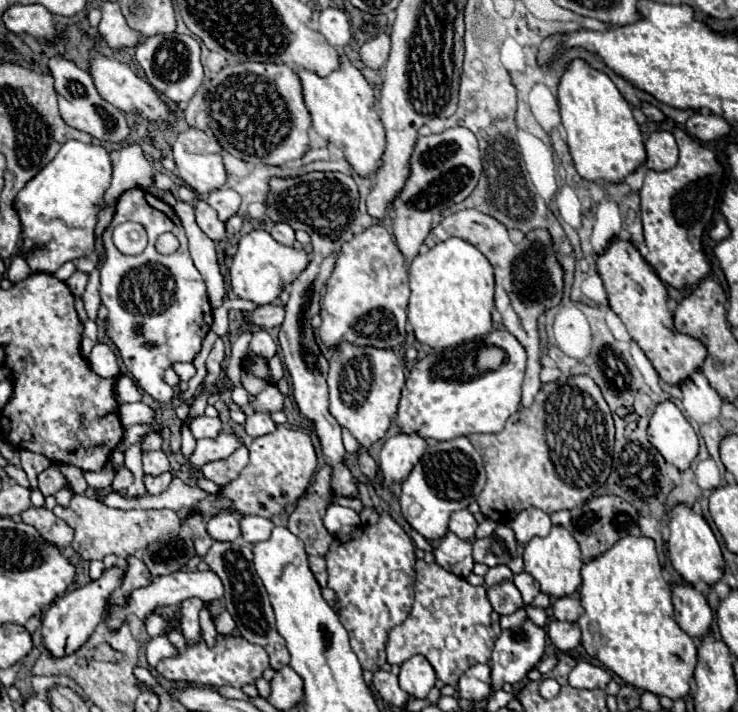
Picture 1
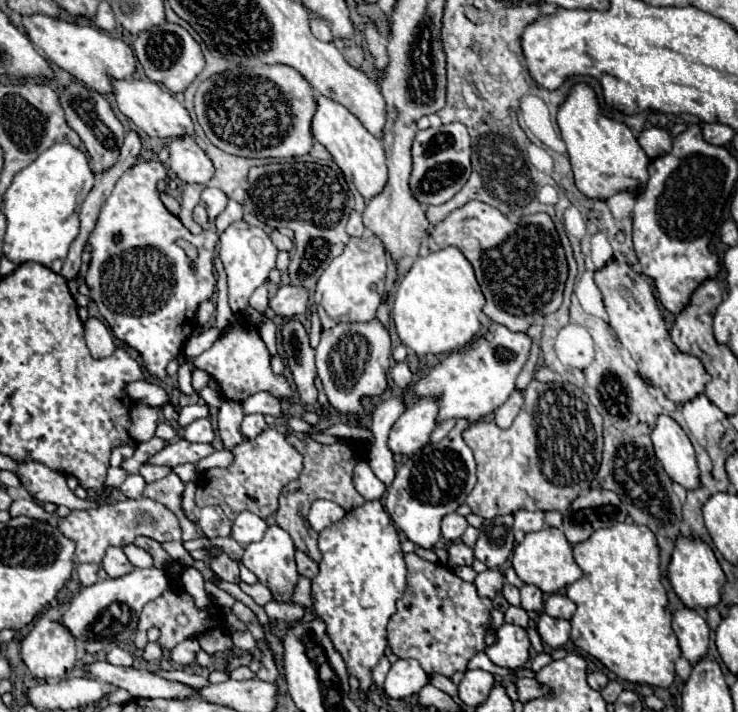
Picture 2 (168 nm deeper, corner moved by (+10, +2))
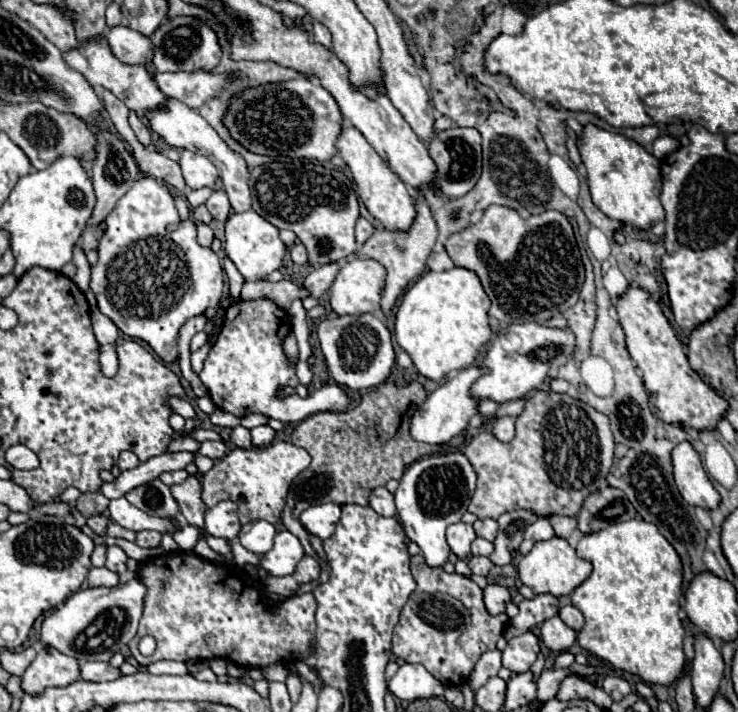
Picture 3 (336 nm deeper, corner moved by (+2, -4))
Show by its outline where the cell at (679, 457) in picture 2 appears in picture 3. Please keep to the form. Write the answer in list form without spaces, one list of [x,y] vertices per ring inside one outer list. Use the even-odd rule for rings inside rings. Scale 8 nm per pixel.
[[[681,442],[673,450],[673,474],[681,496],[691,506],[701,506],[713,510],[721,504],[719,492],[713,488],[709,476],[705,474],[699,454],[689,442]]]

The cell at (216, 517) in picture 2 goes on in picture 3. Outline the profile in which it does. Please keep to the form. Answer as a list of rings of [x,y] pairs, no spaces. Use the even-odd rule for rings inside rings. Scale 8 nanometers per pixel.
[[[223,500],[215,508],[209,508],[205,512],[205,530],[217,538],[237,538],[237,532],[241,530],[237,504],[233,504],[231,500]]]

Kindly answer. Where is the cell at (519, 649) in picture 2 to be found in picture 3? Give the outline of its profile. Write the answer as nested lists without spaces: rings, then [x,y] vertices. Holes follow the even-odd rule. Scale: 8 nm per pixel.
[[[525,632],[517,638],[511,638],[503,650],[503,666],[511,672],[527,672],[539,656],[539,640],[535,634]]]

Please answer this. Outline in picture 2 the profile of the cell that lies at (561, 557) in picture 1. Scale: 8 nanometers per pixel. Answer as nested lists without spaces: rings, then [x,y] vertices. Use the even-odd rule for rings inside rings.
[[[543,528],[539,532],[529,532],[525,534],[525,540],[513,550],[513,568],[525,584],[533,584],[545,594],[555,594],[565,586],[573,584],[583,574],[581,568],[575,564],[571,550],[571,544],[559,528]]]

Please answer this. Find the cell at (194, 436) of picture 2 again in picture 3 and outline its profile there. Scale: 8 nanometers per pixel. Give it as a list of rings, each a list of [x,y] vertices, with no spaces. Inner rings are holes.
[[[203,442],[199,452],[203,456],[209,456],[211,460],[219,460],[219,458],[223,458],[227,454],[227,446],[223,442]]]

